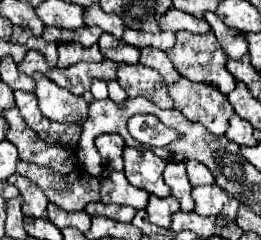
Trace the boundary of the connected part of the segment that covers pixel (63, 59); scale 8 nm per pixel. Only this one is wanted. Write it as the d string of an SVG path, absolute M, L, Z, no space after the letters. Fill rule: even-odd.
M68 42L68 44L60 44L58 52L60 52L58 68L66 68L66 66L72 66L72 64L78 64L78 62L102 62L104 60L98 44L84 48L78 42Z

